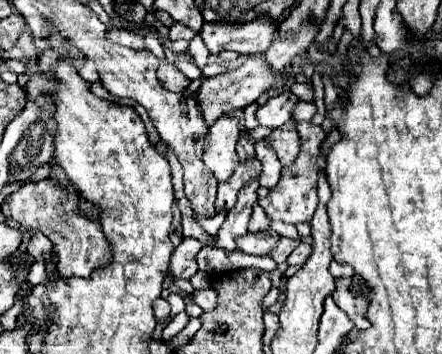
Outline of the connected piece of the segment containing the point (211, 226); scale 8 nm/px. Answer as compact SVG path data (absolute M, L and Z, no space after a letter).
M220 210L214 218L198 218L198 214L194 214L194 220L196 220L210 236L214 236L214 234L218 232L218 228L220 228L222 222L224 222L224 218L226 218L226 212L224 212L224 210Z

